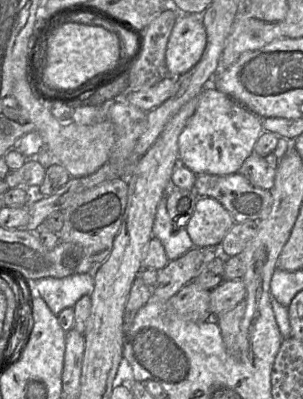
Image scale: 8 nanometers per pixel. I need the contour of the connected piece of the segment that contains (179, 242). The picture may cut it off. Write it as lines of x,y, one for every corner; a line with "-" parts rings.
167,194
158,204
152,236
161,241
168,260
172,261
188,252
194,245
185,227
174,226
168,214
166,202

